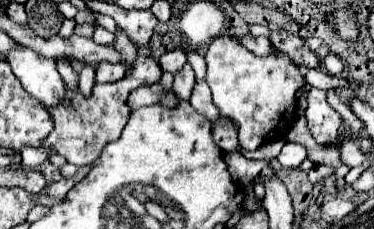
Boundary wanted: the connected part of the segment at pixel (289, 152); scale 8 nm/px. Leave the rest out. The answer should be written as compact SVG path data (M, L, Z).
M287 142L281 150L281 154L277 156L277 160L285 166L285 168L297 168L301 166L301 162L307 158L307 150L301 144L295 142Z

